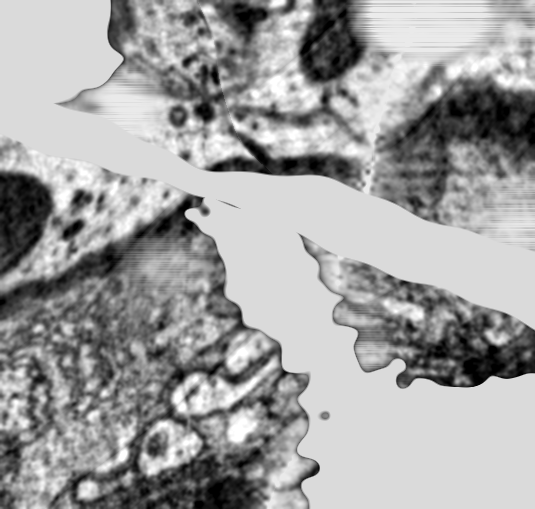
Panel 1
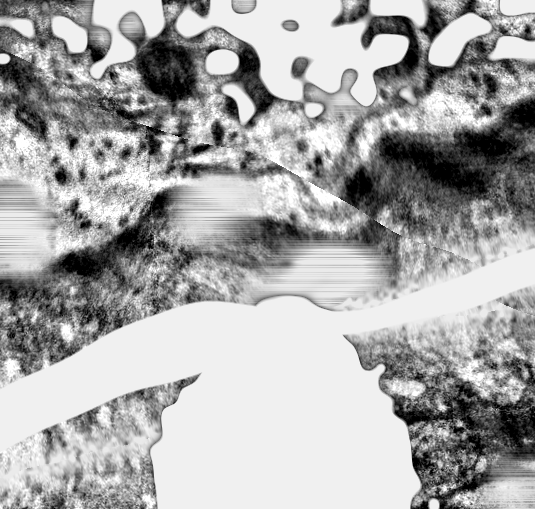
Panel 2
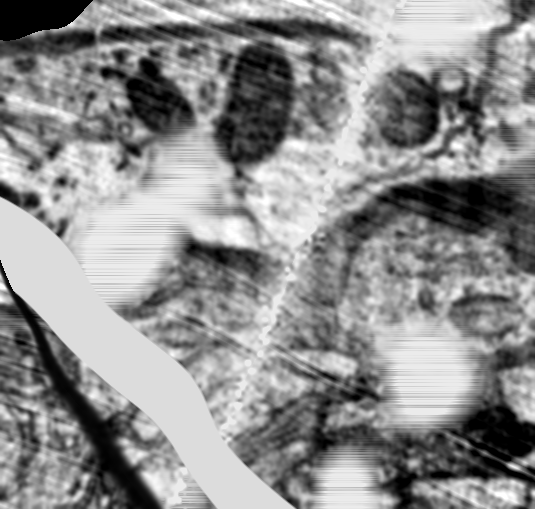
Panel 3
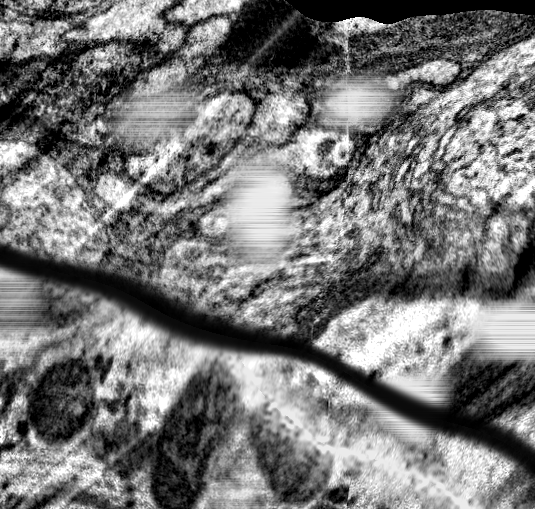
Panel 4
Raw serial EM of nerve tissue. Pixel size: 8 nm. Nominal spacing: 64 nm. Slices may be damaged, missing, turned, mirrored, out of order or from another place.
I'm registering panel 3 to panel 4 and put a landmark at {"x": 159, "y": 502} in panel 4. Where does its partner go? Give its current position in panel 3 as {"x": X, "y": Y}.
{"x": 279, "y": 50}

